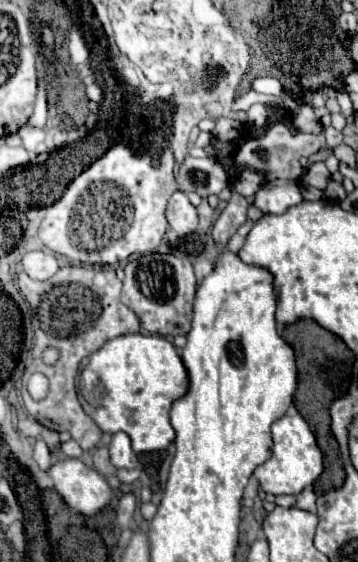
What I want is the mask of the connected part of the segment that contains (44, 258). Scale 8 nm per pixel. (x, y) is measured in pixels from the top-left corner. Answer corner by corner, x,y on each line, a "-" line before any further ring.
29,252
23,256
23,270
33,280
49,280
57,274
59,262
53,254
47,252

